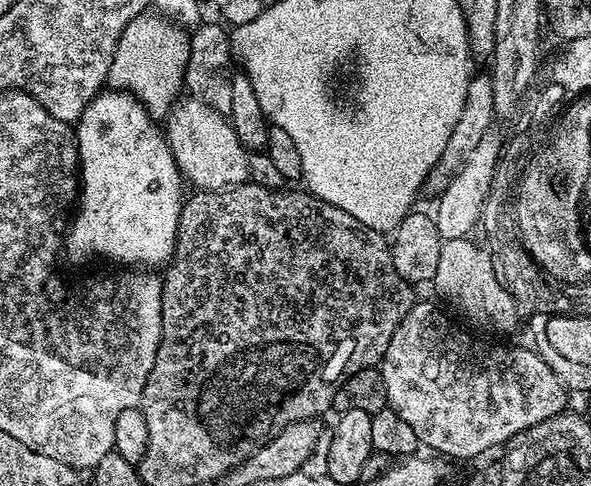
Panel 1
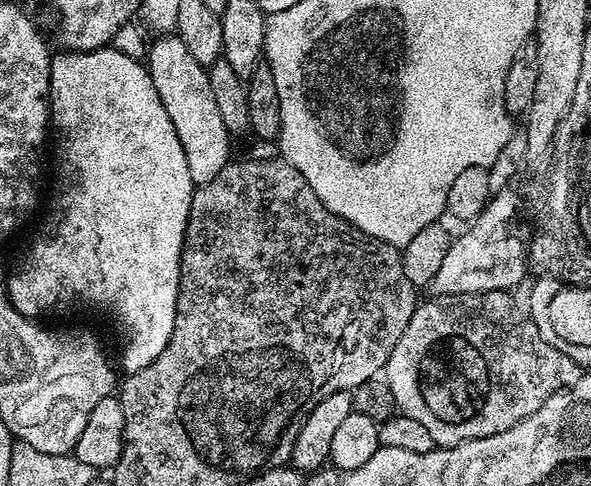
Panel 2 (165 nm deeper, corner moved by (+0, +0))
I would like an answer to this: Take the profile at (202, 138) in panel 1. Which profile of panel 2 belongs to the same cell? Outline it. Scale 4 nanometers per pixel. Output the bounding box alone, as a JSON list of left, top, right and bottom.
[146,34,233,186]

